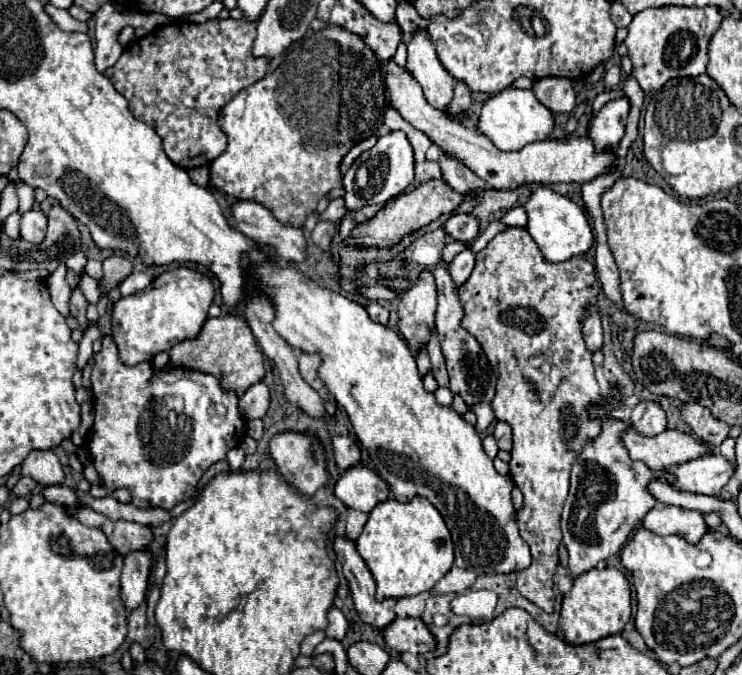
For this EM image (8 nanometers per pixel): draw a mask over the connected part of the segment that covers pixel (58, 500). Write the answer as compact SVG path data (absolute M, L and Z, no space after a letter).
M45 486L41 490L41 496L51 504L61 504L61 506L77 506L79 504L75 490L67 488L67 486Z

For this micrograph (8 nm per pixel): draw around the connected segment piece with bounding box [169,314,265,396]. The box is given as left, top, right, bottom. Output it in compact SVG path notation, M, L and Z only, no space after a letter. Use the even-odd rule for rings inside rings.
M227 314L219 318L207 318L201 332L193 340L185 340L169 350L169 366L173 368L193 368L197 372L205 372L211 376L217 376L221 380L221 388L237 392L237 396L243 396L245 390L259 382L265 374L263 368L263 354L257 348L255 336L249 330L247 322L241 316Z

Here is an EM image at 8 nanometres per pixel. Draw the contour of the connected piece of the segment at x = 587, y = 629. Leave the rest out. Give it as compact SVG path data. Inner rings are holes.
M591 568L575 578L571 592L563 596L561 604L561 630L565 642L587 644L599 638L619 634L631 618L631 586L625 574L617 568Z

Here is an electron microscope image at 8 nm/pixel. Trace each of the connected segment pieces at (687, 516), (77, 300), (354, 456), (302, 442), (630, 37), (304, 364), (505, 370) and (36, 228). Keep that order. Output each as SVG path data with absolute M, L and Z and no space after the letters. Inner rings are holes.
M655 506L645 518L643 526L651 532L657 532L659 536L677 534L689 544L697 544L701 536L707 532L703 514L695 510L683 510L677 506Z
M75 286L75 288L71 290L69 306L71 306L71 314L79 320L79 328L81 328L81 330L85 330L85 326L87 326L87 318L85 318L87 300L85 300L85 296L83 296L83 292L81 292L81 288L79 288L79 286Z
M339 434L333 436L331 438L331 446L333 446L335 464L339 468L351 468L351 466L355 466L355 464L361 462L359 446L349 436L339 436Z
M285 432L275 436L269 442L269 456L273 458L277 470L281 476L297 488L303 496L313 496L325 482L327 482L327 470L325 470L325 452L321 444L311 434L299 434L299 432Z
M705 6L705 8L645 8L633 16L628 27L625 46L629 48L633 62L633 74L645 92L659 90L671 78L683 76L699 76L705 74L709 62L709 40L713 32L721 26L721 8L719 6ZM705 16L705 20L703 20ZM645 82L645 84L643 84Z
M303 354L299 358L299 372L301 372L301 378L313 388L313 390L323 390L323 382L317 378L317 368L319 368L319 362L321 358L317 354Z
M509 228L497 234L477 254L477 264L469 280L459 286L459 302L465 312L461 324L477 338L497 376L497 394L491 408L497 420L503 420L513 428L513 450L509 462L511 480L523 492L523 508L517 512L517 522L533 556L529 568L515 572L515 588L547 614L555 610L553 574L559 564L559 520L569 492L569 472L575 456L599 434L599 422L589 420L587 406L601 402L601 390L593 376L591 354L587 352L581 336L581 316L585 316L585 308L597 300L597 292L599 282L595 278L595 268L587 258L549 264L525 228Z
M29 210L21 216L21 238L31 244L41 244L47 232L47 216L37 210Z

